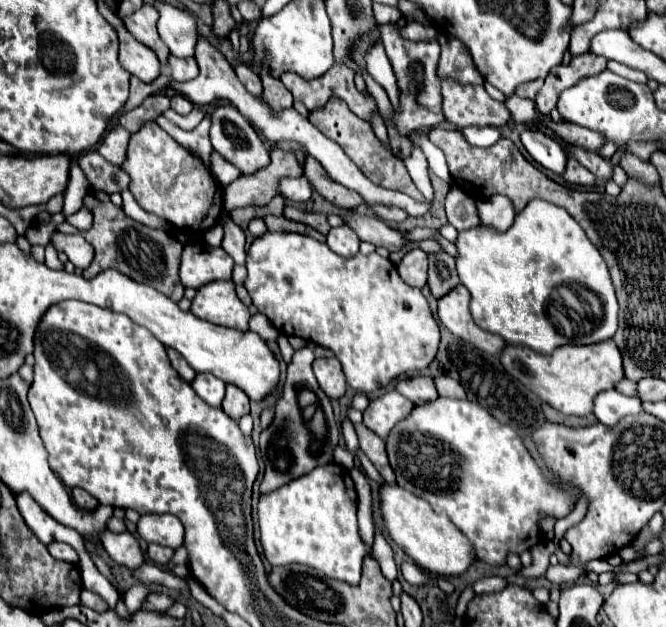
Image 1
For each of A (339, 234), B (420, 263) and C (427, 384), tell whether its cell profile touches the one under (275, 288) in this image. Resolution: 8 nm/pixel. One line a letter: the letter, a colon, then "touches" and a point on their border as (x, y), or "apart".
A: touches (337, 253)
B: touches (404, 280)
C: touches (402, 378)

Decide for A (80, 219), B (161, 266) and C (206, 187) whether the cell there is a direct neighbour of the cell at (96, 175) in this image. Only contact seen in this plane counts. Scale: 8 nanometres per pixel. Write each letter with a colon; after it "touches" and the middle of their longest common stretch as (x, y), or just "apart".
A: apart
B: touches (101, 190)
C: touches (126, 175)

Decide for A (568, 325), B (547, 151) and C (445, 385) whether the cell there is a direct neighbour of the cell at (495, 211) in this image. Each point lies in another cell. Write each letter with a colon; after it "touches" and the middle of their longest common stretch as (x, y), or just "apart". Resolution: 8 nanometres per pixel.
A: touches (495, 229)
B: apart
C: apart

